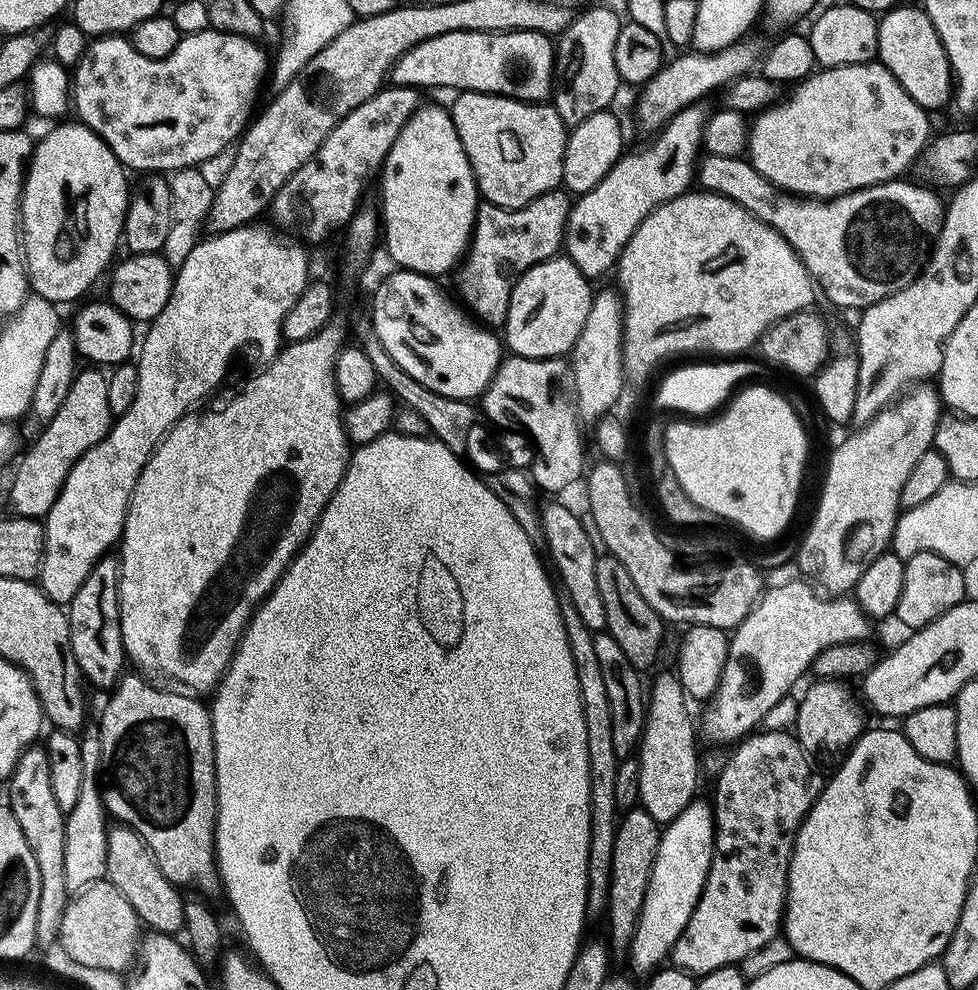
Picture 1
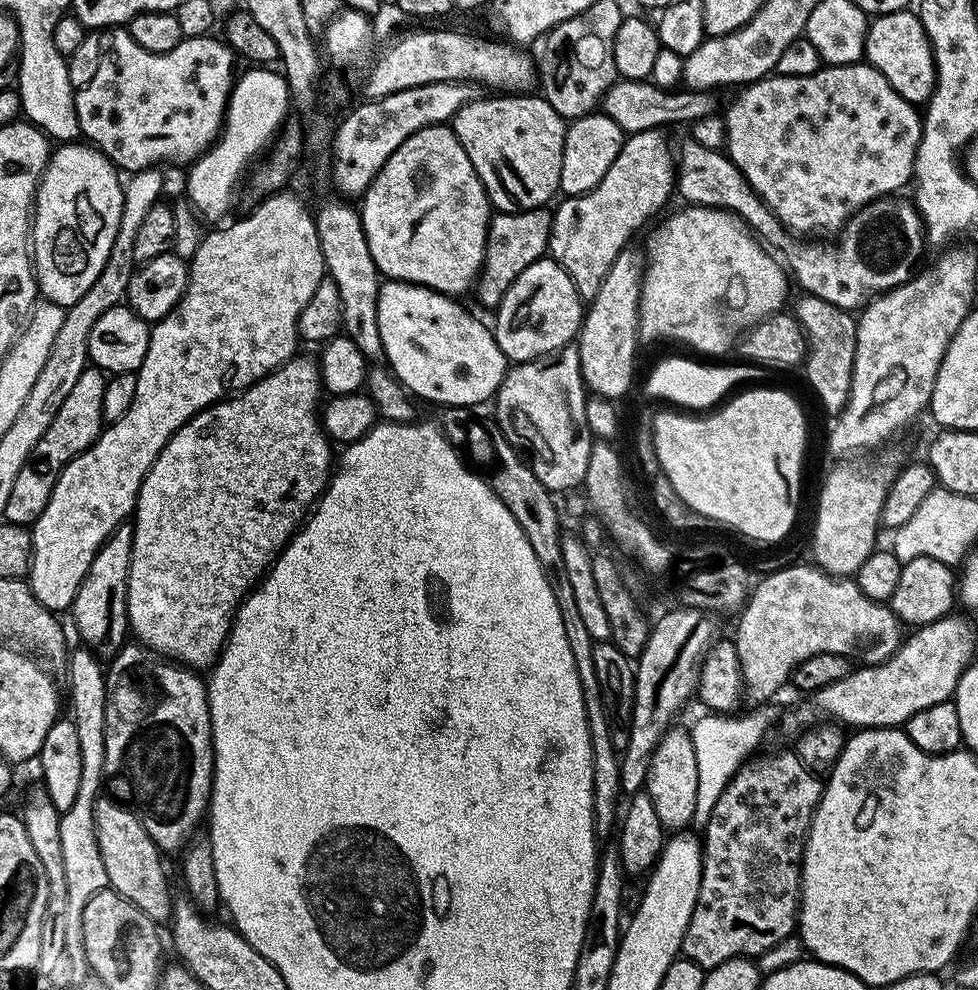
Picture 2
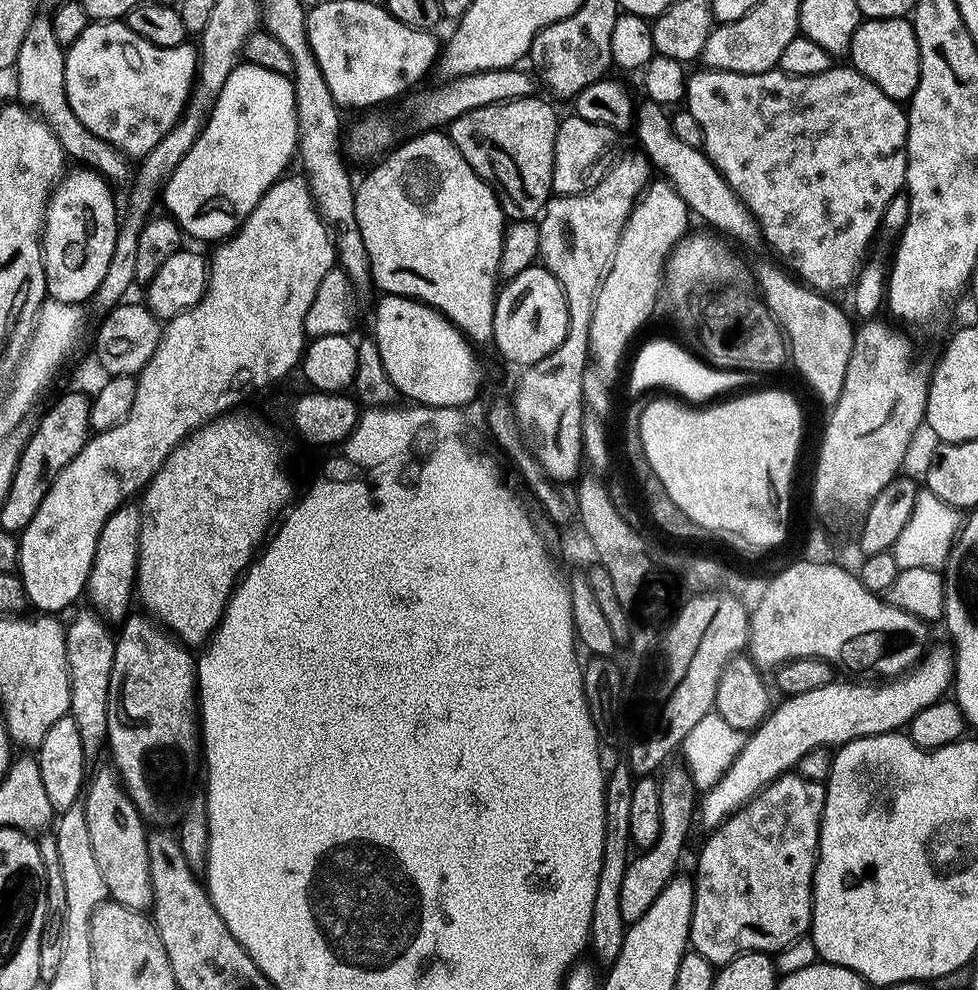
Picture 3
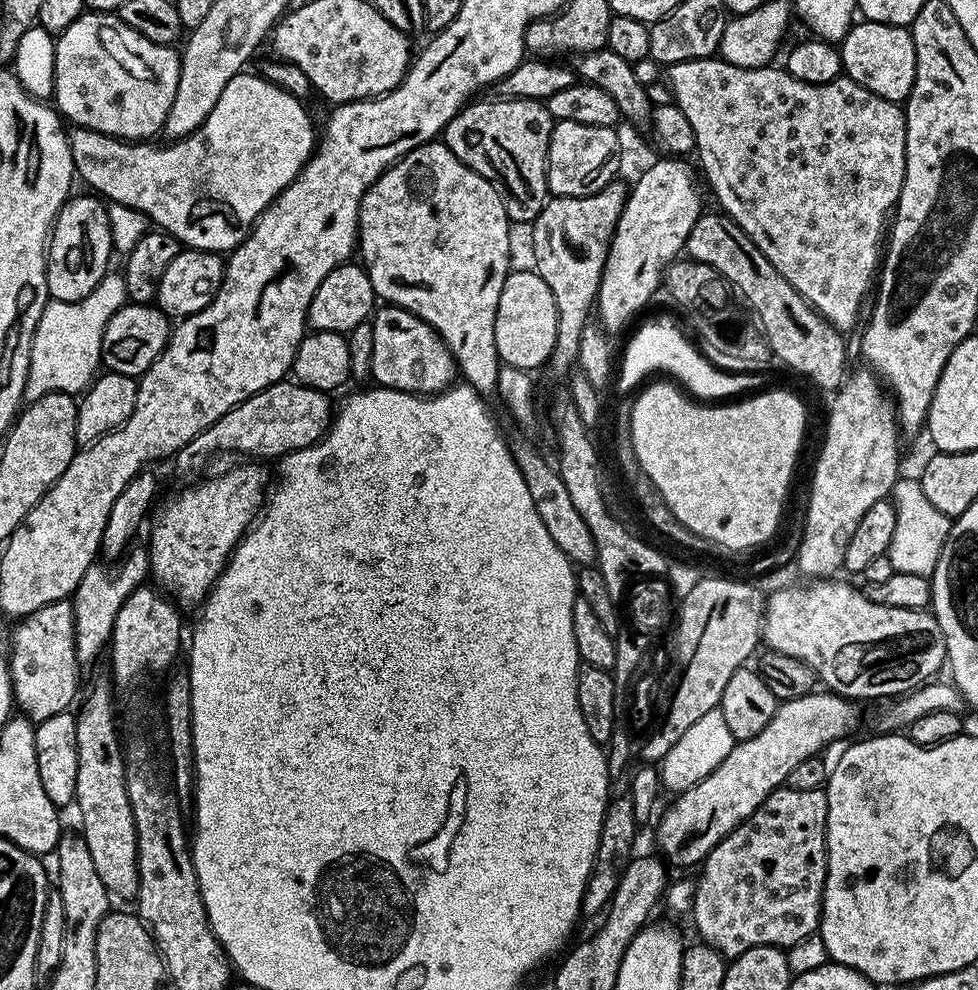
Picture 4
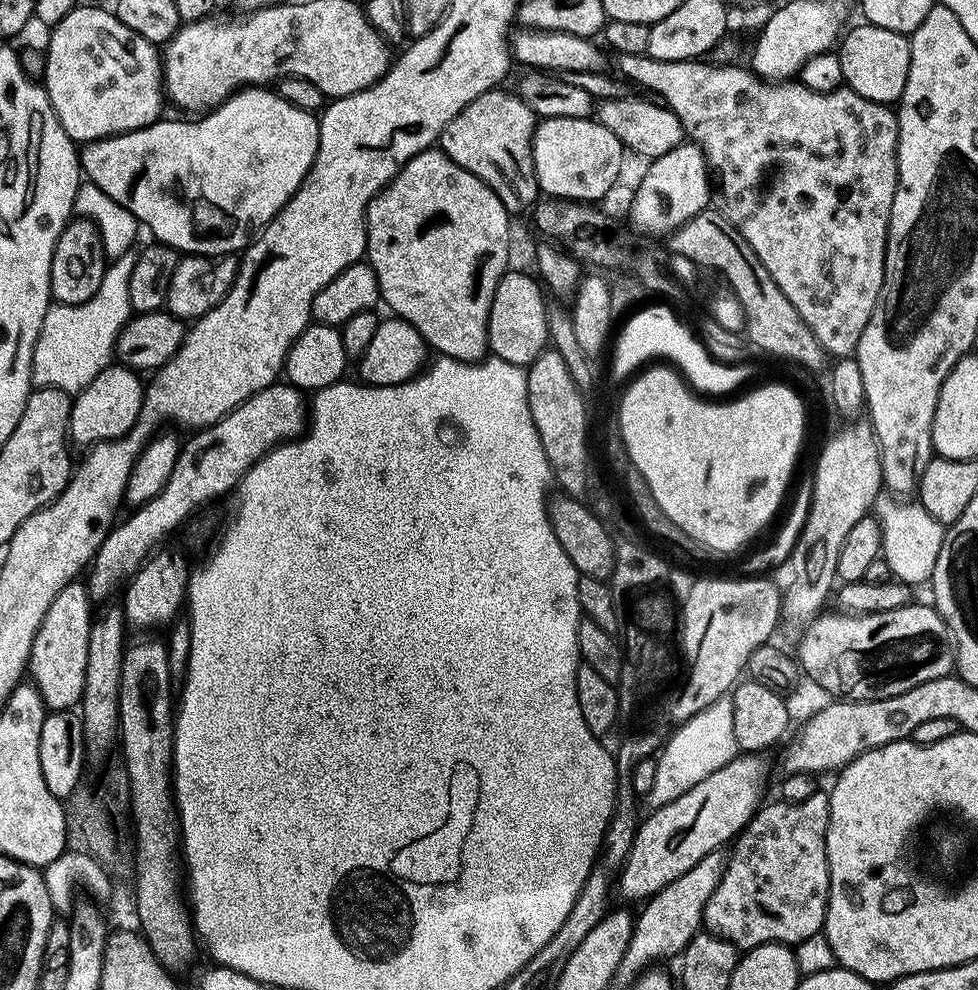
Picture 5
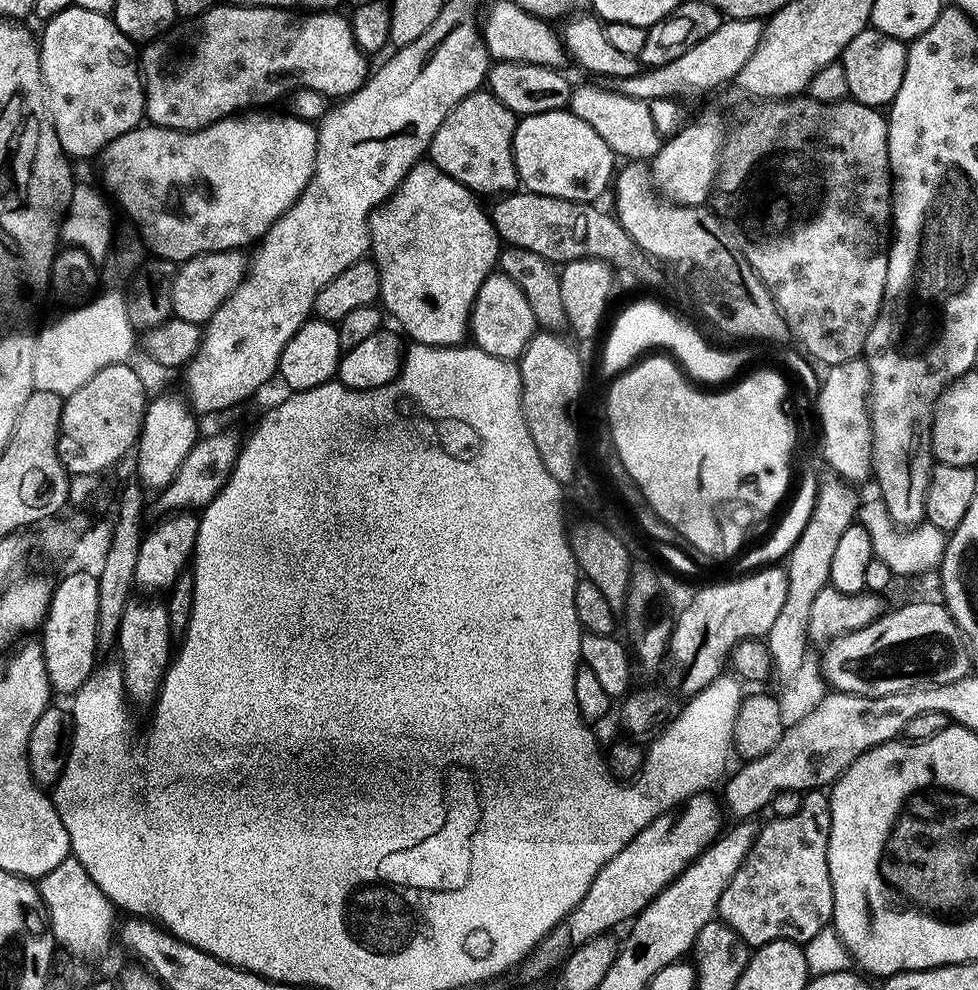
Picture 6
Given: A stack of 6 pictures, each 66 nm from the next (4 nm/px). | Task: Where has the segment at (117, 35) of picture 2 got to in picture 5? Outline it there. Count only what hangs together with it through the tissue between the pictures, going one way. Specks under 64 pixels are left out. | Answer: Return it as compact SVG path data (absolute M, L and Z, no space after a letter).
M77 6L74 10L70 10L70 14L66 14L66 18L62 18L62 22L51 25L49 32L52 33L48 36L48 53L45 51L42 56L44 62L42 86L48 91L52 109L62 126L62 130L66 130L66 134L73 142L87 142L102 139L105 136L116 136L120 133L136 131L139 128L148 127L161 119L162 112L160 112L160 107L166 104L166 93L162 87L161 53L158 51L157 45L152 44L149 40L142 38L138 34L134 34L134 30L122 26L122 22L116 16L115 11L108 9L107 12L104 8L84 8L84 6Z

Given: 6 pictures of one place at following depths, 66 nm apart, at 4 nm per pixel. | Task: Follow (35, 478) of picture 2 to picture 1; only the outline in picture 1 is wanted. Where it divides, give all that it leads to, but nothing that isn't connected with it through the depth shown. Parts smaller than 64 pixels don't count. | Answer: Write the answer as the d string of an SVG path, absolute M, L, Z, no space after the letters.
M88 366L85 372L84 369L77 371L66 394L66 402L58 406L58 414L54 414L52 421L39 429L40 437L29 446L24 457L19 457L20 465L12 476L12 489L8 492L11 511L15 515L47 517L80 455L107 436L114 417L110 410L110 398L106 398L108 376L100 372L103 371L96 366Z

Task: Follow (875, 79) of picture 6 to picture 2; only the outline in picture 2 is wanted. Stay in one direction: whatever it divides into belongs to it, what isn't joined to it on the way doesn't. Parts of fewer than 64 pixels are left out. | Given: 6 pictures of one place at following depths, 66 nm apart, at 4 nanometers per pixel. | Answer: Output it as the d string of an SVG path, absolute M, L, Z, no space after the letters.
M915 11L891 12L875 17L868 25L868 37L864 43L867 63L876 68L911 104L923 105L932 96L936 85L936 63L926 30Z

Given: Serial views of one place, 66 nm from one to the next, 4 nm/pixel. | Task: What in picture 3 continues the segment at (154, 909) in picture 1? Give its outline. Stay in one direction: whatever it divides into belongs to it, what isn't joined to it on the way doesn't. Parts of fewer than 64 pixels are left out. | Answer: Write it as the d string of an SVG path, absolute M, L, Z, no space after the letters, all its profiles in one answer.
M105 766L87 777L82 807L86 814L86 830L90 830L90 846L94 850L94 859L98 861L98 870L106 881L109 897L139 912L151 909L152 883L150 858L146 854L146 821L128 797L115 768Z

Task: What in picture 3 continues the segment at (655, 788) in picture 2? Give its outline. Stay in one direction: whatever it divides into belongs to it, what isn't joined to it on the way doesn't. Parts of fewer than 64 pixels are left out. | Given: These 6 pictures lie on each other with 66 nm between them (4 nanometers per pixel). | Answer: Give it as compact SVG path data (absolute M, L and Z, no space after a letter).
M677 766L670 769L659 779L659 786L659 836L654 846L629 861L620 886L620 916L626 924L637 921L677 873L686 838L696 816L696 790L686 768Z

